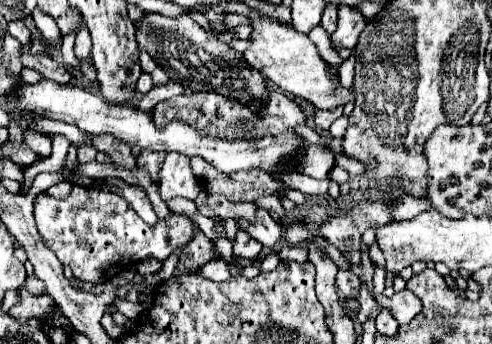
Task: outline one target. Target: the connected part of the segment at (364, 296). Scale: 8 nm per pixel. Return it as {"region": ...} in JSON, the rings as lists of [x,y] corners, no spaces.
{"region":[[[362,284],[362,286],[360,286],[360,292],[358,292],[358,302],[360,302],[360,308],[362,308],[364,312],[372,312],[372,314],[376,314],[376,316],[378,316],[382,310],[382,307],[379,306],[376,300],[374,300],[374,296],[368,292],[366,284]]]}

